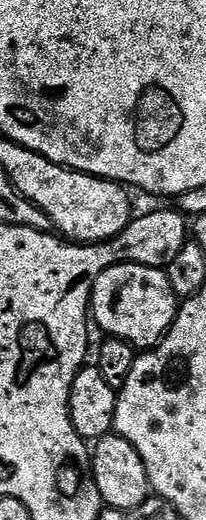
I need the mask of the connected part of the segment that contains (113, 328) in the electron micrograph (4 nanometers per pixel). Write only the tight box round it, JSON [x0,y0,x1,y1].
[90,263,178,349]

